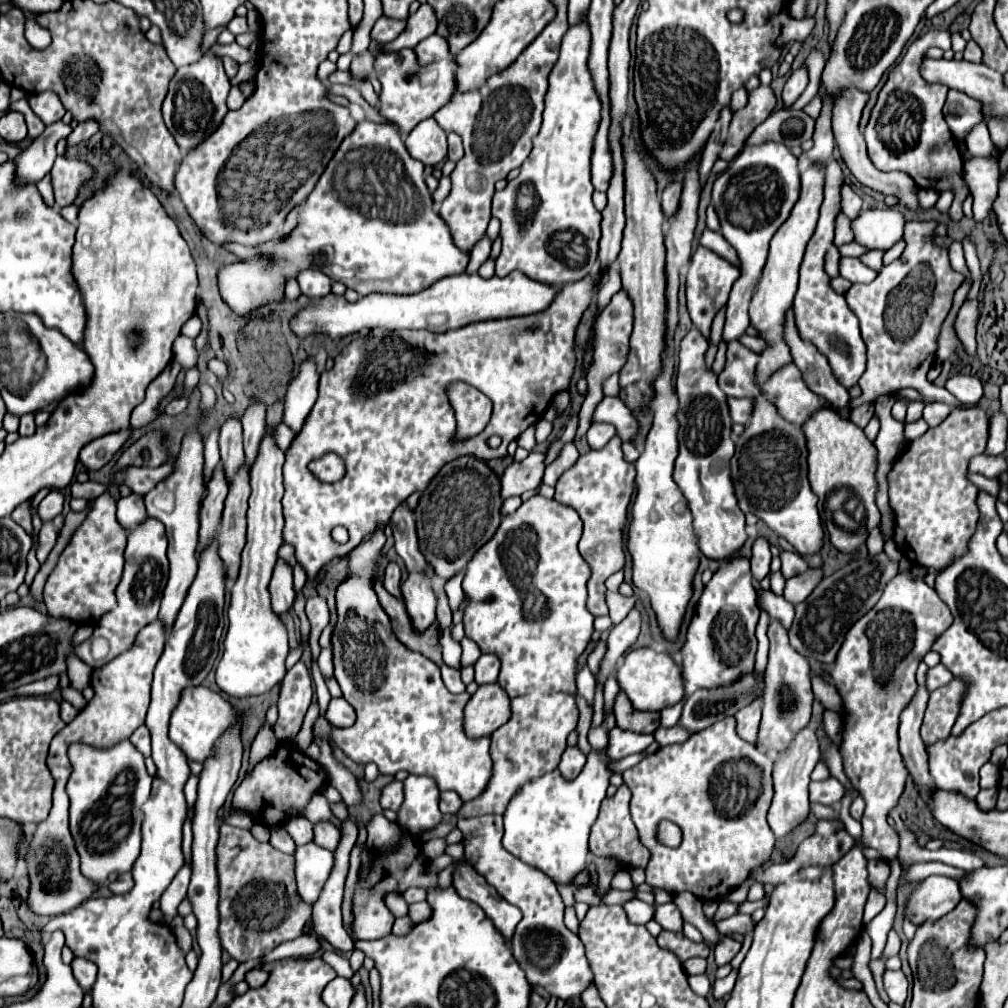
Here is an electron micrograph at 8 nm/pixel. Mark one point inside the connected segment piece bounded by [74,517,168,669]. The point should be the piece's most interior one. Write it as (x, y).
(146, 569)

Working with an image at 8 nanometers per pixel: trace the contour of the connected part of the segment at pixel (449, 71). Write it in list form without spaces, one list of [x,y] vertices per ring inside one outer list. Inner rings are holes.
[[[370,41],[368,51],[374,55],[374,69],[376,77],[382,83],[382,91],[378,95],[380,99],[380,115],[388,121],[394,123],[400,135],[408,135],[420,121],[432,117],[442,105],[446,105],[452,97],[452,87],[454,85],[454,71],[456,71],[456,61],[436,61],[432,65],[418,65],[416,55],[412,49],[402,49],[402,51],[390,51],[382,53],[378,41]]]

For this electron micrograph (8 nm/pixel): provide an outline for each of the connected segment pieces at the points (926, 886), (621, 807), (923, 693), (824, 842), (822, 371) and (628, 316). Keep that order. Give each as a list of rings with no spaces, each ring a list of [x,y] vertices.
[[[932,875],[920,881],[908,895],[904,907],[904,919],[910,919],[916,927],[926,921],[938,921],[960,903],[958,883],[950,877]]]
[[[626,785],[618,787],[614,797],[606,797],[600,805],[600,813],[590,829],[590,851],[598,857],[612,857],[618,861],[618,865],[622,869],[634,869],[634,867],[646,867],[652,853],[646,845],[642,845],[640,837],[638,837],[638,829],[630,817],[630,809],[628,809],[628,801],[630,801],[630,789]]]
[[[920,683],[912,701],[904,707],[904,711],[900,715],[900,729],[898,729],[900,753],[904,757],[908,771],[916,779],[922,797],[926,797],[932,791],[932,779],[928,777],[926,745],[920,737],[920,725],[922,725],[926,703],[928,703],[928,689]]]
[[[836,833],[828,838],[811,835],[798,846],[790,861],[794,859],[794,863],[798,865],[798,871],[806,863],[808,865],[834,865],[852,847],[854,847],[854,839],[848,833]]]
[[[792,307],[784,315],[784,341],[790,347],[794,365],[802,371],[802,379],[804,379],[806,387],[812,393],[824,397],[836,409],[850,411],[852,397],[848,395],[848,389],[844,389],[832,377],[832,371],[828,369],[828,361],[824,359],[824,355],[810,341],[800,337],[800,333],[796,329]]]
[[[624,289],[620,293],[616,293],[610,301],[610,305],[600,313],[600,317],[596,319],[596,351],[594,351],[594,365],[586,377],[588,381],[588,395],[582,403],[582,409],[580,409],[580,425],[578,425],[578,433],[576,433],[576,439],[586,435],[588,427],[590,427],[590,417],[592,417],[592,409],[596,409],[598,401],[602,401],[604,393],[602,393],[602,381],[604,377],[612,375],[612,373],[618,373],[628,357],[628,339],[630,339],[630,333],[632,333],[632,301],[628,301],[628,295],[624,293]]]

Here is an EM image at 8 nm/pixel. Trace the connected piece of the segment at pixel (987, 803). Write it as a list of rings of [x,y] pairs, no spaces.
[[[980,789],[976,795],[980,809],[994,809],[996,807],[996,789]]]

